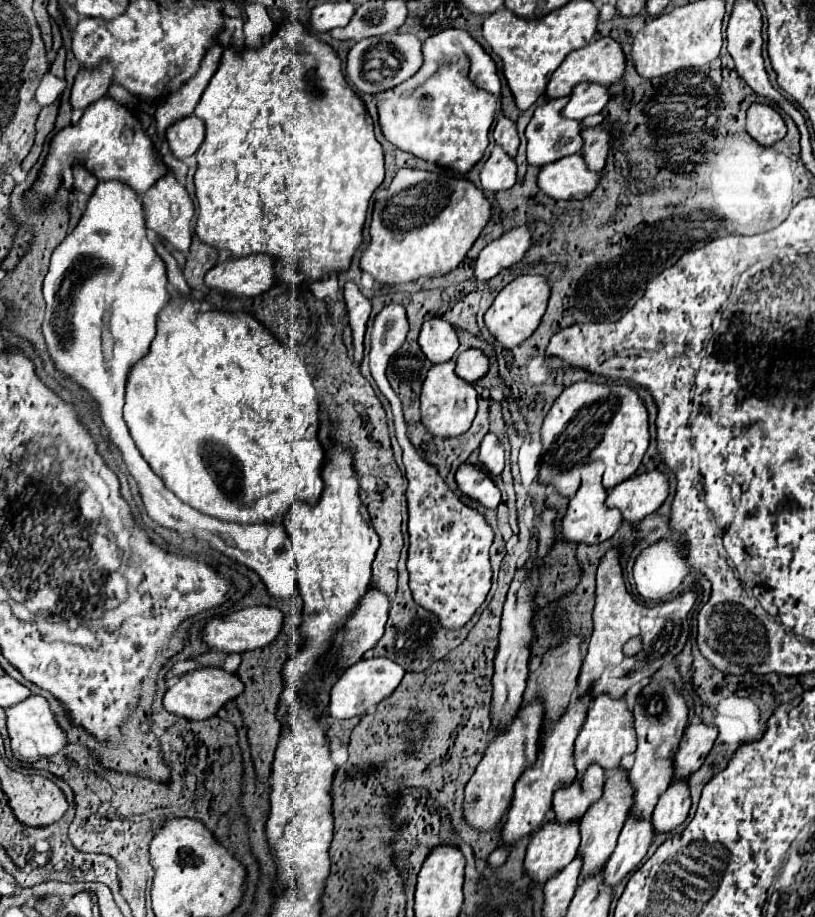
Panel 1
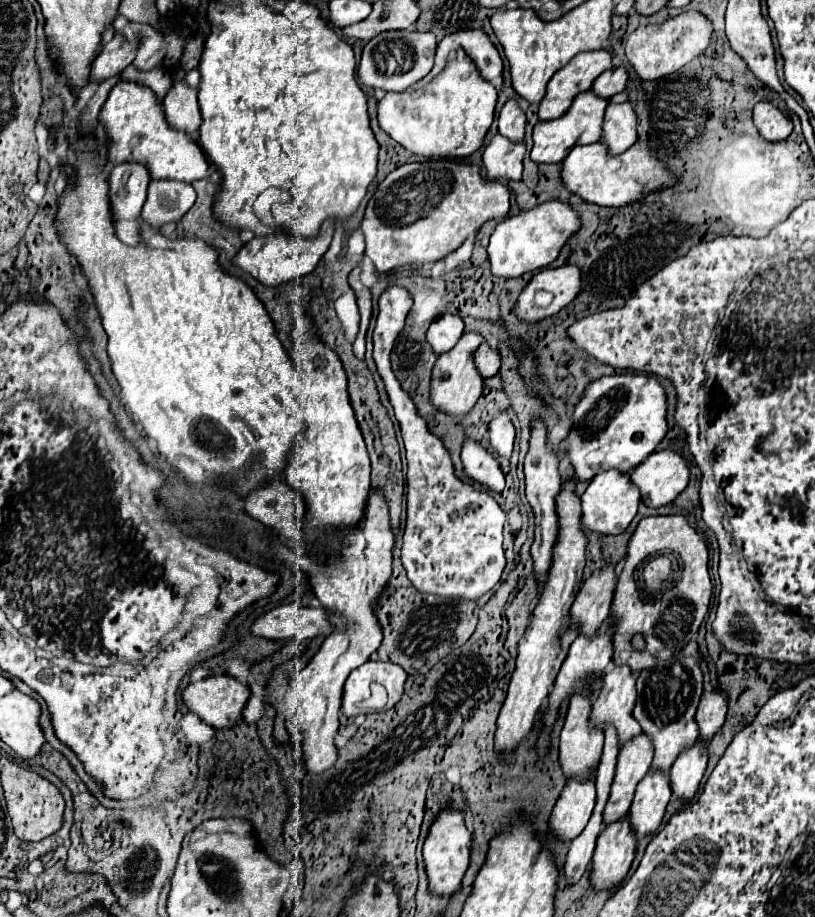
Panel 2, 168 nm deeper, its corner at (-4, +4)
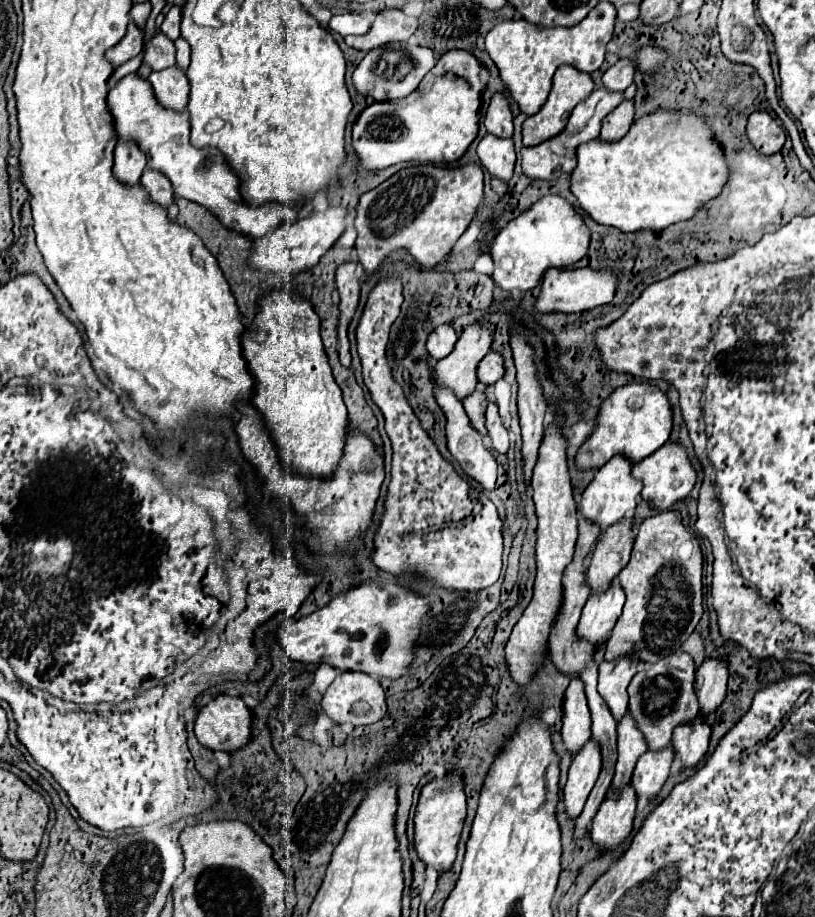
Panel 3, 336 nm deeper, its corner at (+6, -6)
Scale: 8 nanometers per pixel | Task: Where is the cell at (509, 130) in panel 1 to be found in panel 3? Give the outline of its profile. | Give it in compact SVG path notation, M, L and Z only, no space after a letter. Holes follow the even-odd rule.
M495 94L485 114L485 128L489 134L499 138L513 136L513 116L509 110L509 102L503 94Z

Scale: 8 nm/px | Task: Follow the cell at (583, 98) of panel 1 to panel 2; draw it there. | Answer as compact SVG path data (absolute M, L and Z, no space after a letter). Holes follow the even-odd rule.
M613 66L613 70L605 70L593 84L593 92L601 98L611 98L617 92L623 92L627 86L627 70L623 66Z

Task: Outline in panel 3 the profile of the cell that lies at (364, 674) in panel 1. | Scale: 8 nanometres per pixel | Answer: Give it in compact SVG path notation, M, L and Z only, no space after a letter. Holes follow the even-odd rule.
M341 672L331 686L327 688L327 696L323 696L321 706L325 714L337 722L337 724L353 724L353 726L363 726L363 724L373 724L381 720L387 712L387 698L385 690L381 684L371 678L369 674L363 672ZM357 700L365 700L371 706L369 714L355 716L353 714L353 704Z

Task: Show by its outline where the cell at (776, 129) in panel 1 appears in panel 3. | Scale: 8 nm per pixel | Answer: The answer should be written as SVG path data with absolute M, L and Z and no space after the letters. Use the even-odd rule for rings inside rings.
M753 112L747 122L749 142L761 154L775 154L783 148L785 130L769 112Z

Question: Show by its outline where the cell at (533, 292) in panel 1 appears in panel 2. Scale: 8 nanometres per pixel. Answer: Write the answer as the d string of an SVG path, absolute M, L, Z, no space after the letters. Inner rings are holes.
M573 264L561 268L545 268L533 276L525 286L515 306L521 320L537 322L557 314L561 308L571 304L581 290L581 270Z

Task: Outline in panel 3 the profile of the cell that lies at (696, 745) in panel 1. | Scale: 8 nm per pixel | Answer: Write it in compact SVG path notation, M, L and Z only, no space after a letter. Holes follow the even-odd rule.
M707 658L697 668L695 694L699 700L699 714L715 714L727 696L727 664L721 658Z

